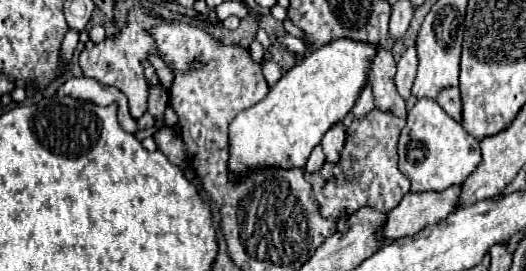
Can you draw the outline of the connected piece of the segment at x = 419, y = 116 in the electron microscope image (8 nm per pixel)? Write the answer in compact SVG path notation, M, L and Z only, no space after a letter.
M421 98L407 114L407 124L401 130L399 136L399 170L409 178L411 192L443 192L453 184L461 184L467 180L467 176L477 168L481 162L481 150L479 140L475 140L459 122L455 122L451 116L445 116L445 110L431 98Z

